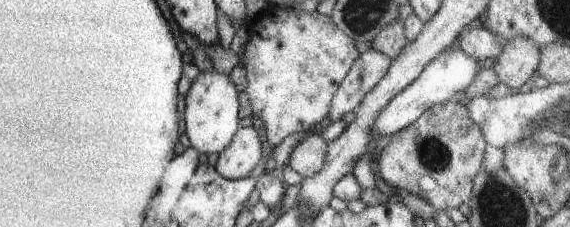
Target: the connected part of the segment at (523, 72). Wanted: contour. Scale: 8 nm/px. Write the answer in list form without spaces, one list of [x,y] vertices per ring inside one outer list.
[[[518,37],[504,43],[493,68],[500,82],[518,91],[522,84],[536,75],[540,58],[541,48],[532,39]]]

